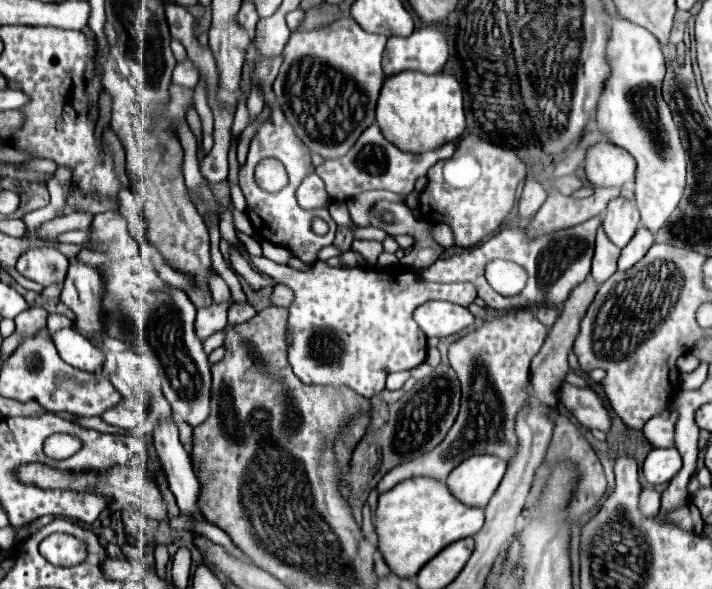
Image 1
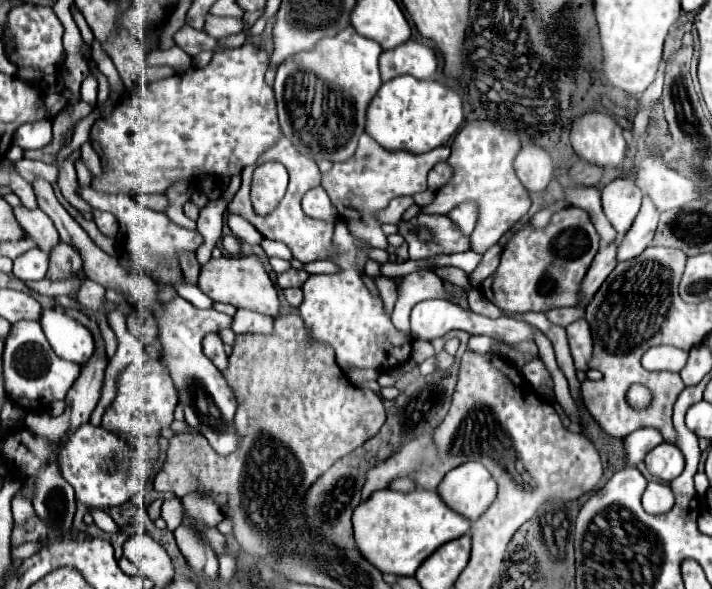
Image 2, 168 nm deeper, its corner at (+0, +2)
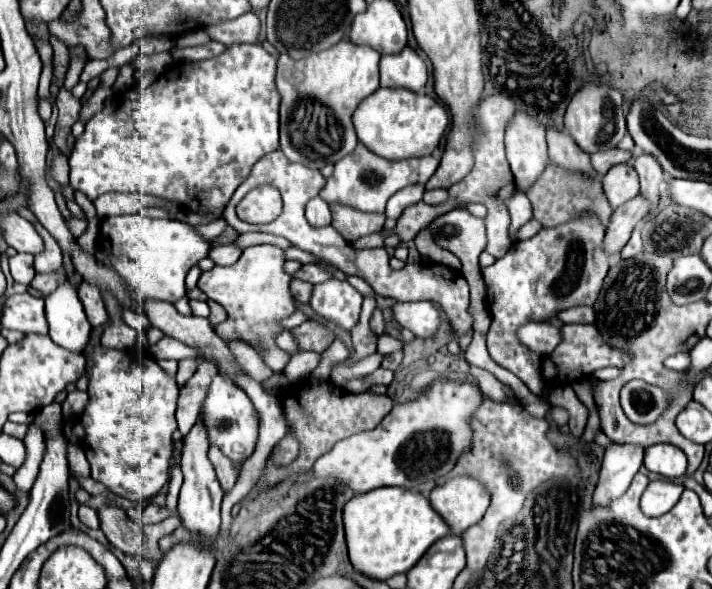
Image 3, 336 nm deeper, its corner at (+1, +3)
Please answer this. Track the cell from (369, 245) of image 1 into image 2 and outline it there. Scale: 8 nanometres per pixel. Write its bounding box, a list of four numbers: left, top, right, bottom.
[321,134,451,250]

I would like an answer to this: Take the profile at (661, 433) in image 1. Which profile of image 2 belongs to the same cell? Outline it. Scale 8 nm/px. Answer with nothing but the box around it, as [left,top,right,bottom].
[625,428,665,466]

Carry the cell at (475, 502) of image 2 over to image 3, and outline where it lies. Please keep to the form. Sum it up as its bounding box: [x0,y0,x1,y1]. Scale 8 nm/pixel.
[428,477,490,535]

